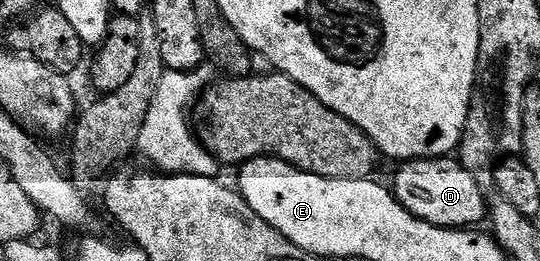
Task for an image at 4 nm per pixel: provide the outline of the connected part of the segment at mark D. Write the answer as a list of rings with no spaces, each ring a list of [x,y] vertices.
[[[446,156],[443,158],[414,158],[400,163],[397,176],[391,181],[393,194],[419,220],[423,220],[432,226],[446,226],[449,230],[462,228],[477,228],[487,218],[487,202],[485,206],[485,194],[477,183],[478,175],[468,170],[456,157]]]

